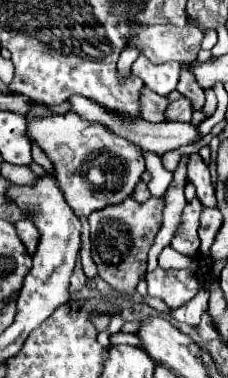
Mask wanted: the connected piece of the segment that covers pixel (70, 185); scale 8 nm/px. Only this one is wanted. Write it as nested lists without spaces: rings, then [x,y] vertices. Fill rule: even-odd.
[[[62,113],[62,115],[48,115],[48,117],[34,117],[26,121],[26,133],[30,143],[38,145],[46,157],[52,161],[54,165],[54,175],[56,181],[64,193],[64,197],[70,203],[70,209],[80,217],[82,223],[82,249],[80,249],[80,257],[82,257],[82,265],[84,265],[84,275],[86,279],[96,279],[98,271],[94,261],[90,261],[90,245],[88,245],[88,217],[90,213],[94,213],[96,209],[104,209],[108,205],[116,205],[120,201],[124,201],[124,197],[130,197],[134,193],[136,183],[140,181],[140,175],[144,173],[144,155],[140,151],[140,147],[130,145],[130,147],[120,147],[120,161],[126,163],[124,167],[124,183],[118,191],[106,191],[106,189],[94,189],[80,173],[80,167],[84,165],[82,161],[88,159],[90,153],[104,153],[104,151],[114,151],[114,141],[112,141],[112,133],[108,131],[106,125],[98,123],[98,121],[88,121],[82,119],[76,113]]]

